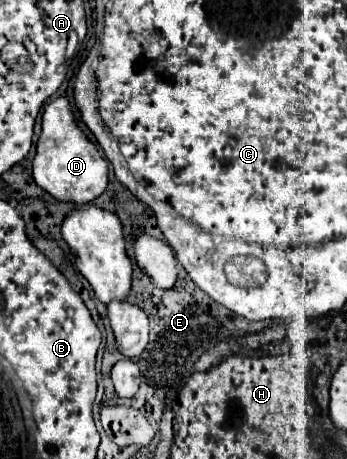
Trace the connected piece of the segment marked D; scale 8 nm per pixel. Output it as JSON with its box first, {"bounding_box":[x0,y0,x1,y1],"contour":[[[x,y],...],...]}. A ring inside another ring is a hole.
{"bounding_box":[32,95,108,203],"contour":[[[66,95],[52,99],[44,107],[42,135],[36,143],[36,157],[32,163],[32,177],[36,185],[62,201],[90,203],[96,199],[108,183],[108,159],[104,153],[84,135],[72,113],[72,103]]]}

